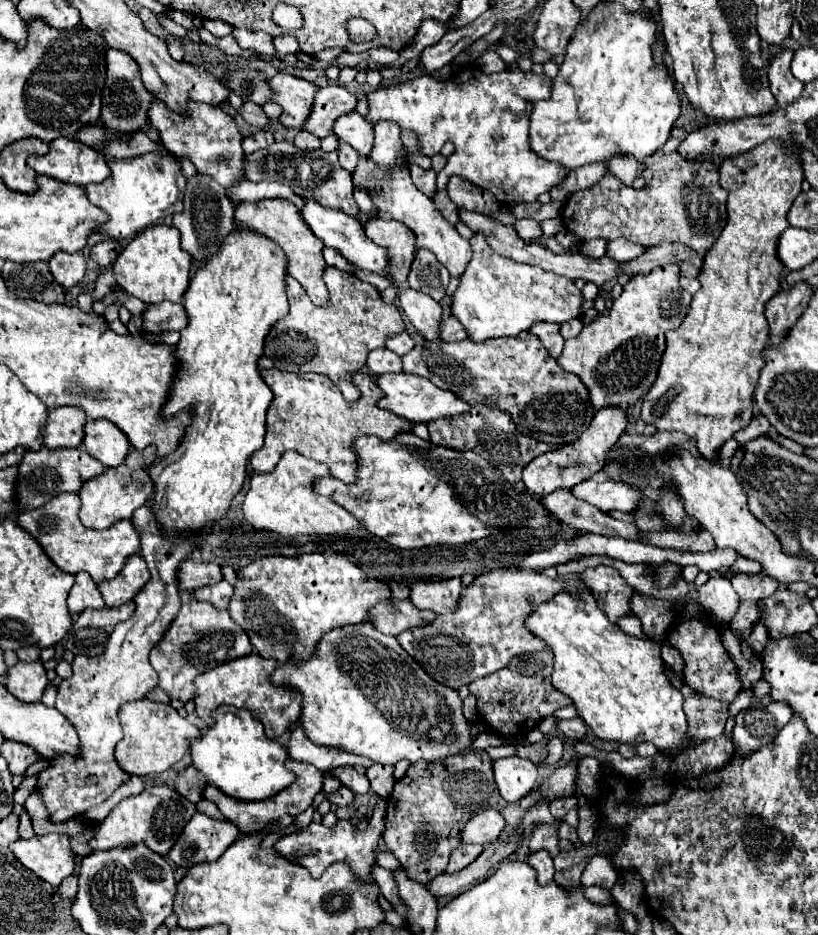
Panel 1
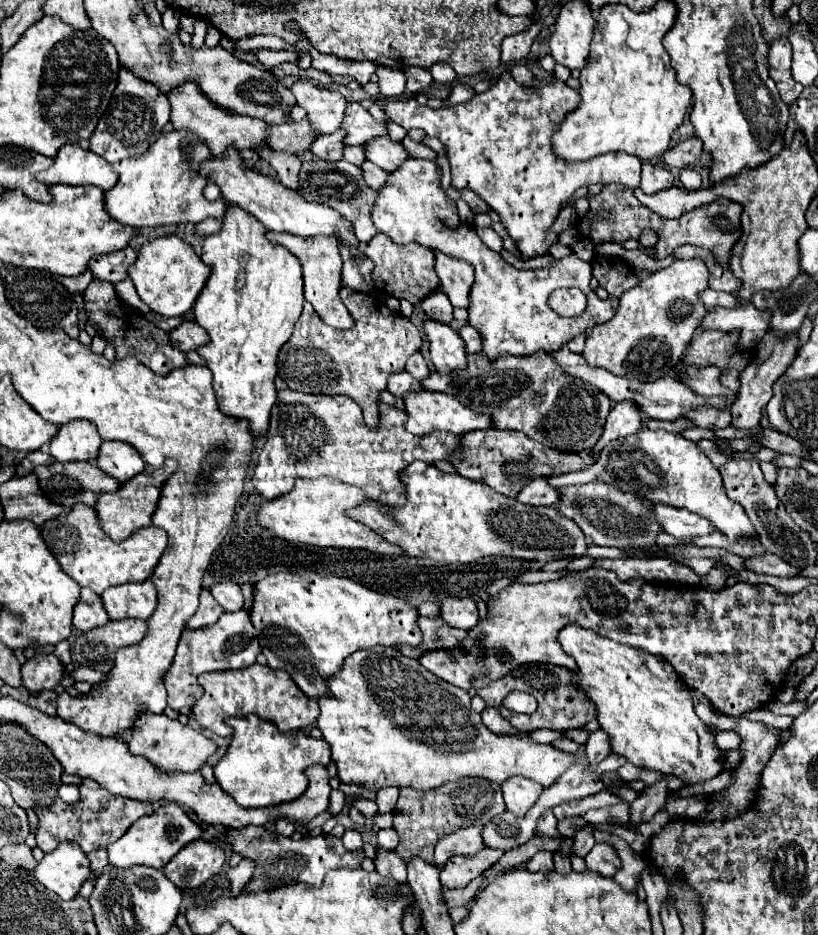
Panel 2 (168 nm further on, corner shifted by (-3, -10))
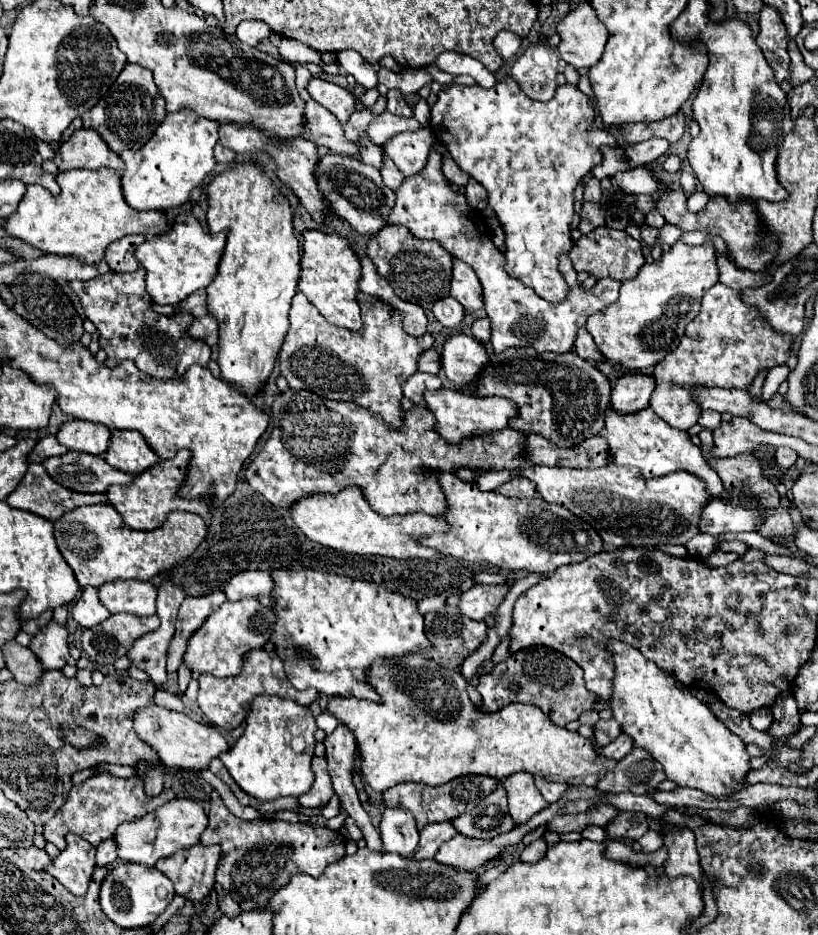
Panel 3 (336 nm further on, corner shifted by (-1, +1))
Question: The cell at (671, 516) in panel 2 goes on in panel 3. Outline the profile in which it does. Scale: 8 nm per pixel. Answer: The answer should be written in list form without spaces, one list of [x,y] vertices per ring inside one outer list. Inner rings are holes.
[[[713,497],[701,513],[701,531],[709,535],[721,535],[727,531],[755,531],[761,515],[757,509],[731,505],[727,499]]]

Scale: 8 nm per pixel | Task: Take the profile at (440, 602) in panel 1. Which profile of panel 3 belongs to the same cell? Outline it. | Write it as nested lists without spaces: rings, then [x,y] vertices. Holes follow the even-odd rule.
[[[475,585],[461,595],[459,609],[471,619],[485,619],[485,615],[495,613],[495,607],[505,597],[505,585]]]

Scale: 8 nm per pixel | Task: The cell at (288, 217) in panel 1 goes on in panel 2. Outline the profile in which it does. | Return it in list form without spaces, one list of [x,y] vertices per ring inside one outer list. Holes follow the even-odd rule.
[[[267,232],[269,240],[273,242],[281,242],[281,246],[285,246],[289,252],[293,252],[303,266],[303,278],[305,278],[305,300],[313,304],[315,312],[319,314],[319,318],[325,320],[325,324],[329,324],[331,328],[339,328],[339,330],[349,330],[355,326],[355,320],[351,318],[349,310],[345,308],[345,304],[339,298],[339,288],[341,288],[341,268],[343,268],[343,260],[339,256],[339,246],[337,246],[337,238],[335,236],[315,236],[315,238],[297,238],[293,234],[283,232],[281,240],[275,232]]]

